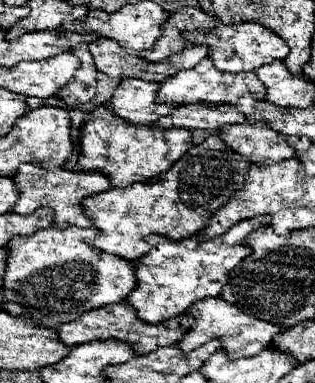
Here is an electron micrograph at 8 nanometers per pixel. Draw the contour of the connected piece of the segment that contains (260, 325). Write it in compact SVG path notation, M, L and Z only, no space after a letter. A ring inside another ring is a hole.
M219 296L217 298L203 298L203 300L195 302L189 312L191 312L191 316L195 316L195 324L179 340L179 348L183 352L199 348L201 344L207 342L207 338L219 338L223 344L223 350L227 350L229 358L233 358L233 360L235 358L249 358L249 356L263 352L271 344L271 338L275 338L281 332L281 328L277 324L249 316Z

